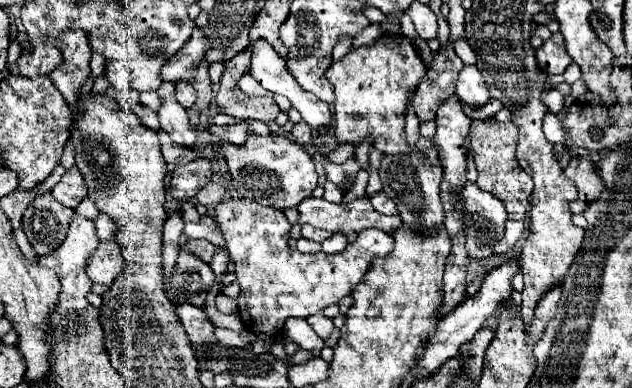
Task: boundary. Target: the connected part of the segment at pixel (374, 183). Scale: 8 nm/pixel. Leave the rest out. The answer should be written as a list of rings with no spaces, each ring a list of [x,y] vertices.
[[[369,166],[369,184],[367,184],[367,190],[365,190],[365,198],[367,198],[367,200],[371,200],[369,196],[371,196],[371,194],[375,196],[379,190],[381,190],[379,174],[377,174],[377,170],[375,170],[375,168],[371,168],[371,166]]]

